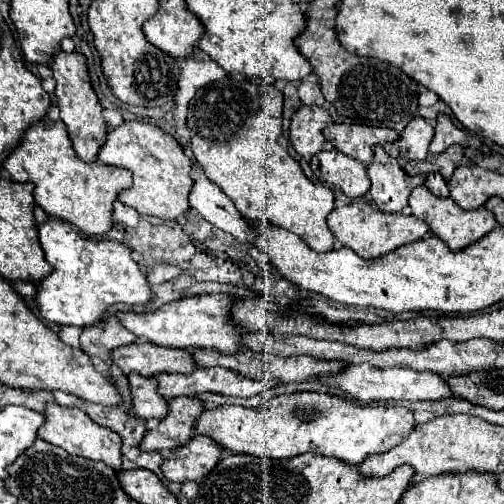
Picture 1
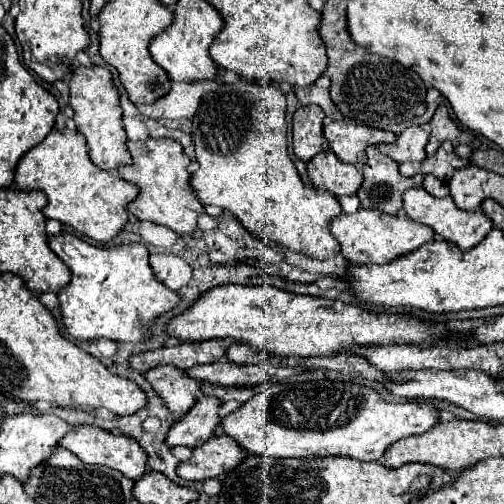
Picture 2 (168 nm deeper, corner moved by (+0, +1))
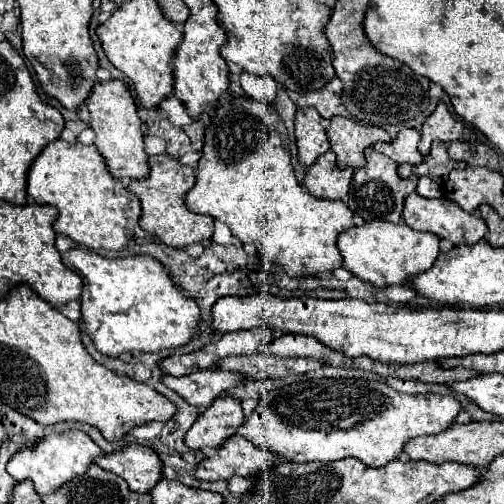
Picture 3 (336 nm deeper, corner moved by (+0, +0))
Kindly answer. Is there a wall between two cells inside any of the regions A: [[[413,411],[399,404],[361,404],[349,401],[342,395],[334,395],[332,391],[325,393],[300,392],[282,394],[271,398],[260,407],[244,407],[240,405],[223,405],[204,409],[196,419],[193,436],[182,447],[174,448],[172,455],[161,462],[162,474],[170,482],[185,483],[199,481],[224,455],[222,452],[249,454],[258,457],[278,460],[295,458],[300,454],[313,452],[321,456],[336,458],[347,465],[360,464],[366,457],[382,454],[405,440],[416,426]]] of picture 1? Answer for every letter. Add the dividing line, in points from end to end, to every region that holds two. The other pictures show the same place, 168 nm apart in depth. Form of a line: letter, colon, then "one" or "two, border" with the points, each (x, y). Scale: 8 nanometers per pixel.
A: two, border (193, 433), (206, 435), (222, 451)

